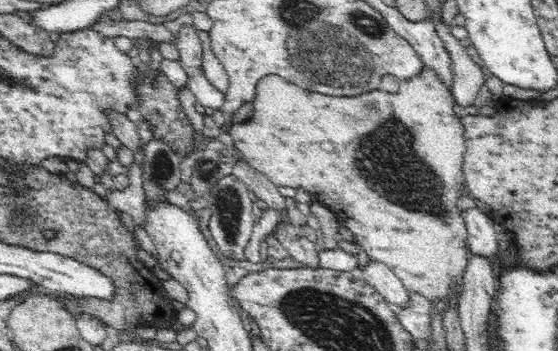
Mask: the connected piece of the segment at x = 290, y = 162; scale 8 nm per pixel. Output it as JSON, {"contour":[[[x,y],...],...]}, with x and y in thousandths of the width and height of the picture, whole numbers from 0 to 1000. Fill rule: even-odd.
{"contour":[[[760,182],[758,199],[751,211],[719,228],[711,259],[686,259],[679,251],[651,259],[643,271],[586,274],[584,268],[547,256],[507,219],[482,211],[482,217],[475,217],[461,234],[455,276],[457,319],[453,319],[450,342],[443,342],[439,353],[414,356],[412,365],[410,387],[421,399],[419,416],[428,422],[427,433],[435,439],[434,456],[443,456],[446,470],[475,496],[495,530],[543,536],[556,558],[566,558],[570,573],[600,607],[611,638],[629,655],[636,672],[636,692],[654,712],[665,744],[692,752],[719,798],[729,829],[754,838],[772,860],[783,852],[808,852],[814,838],[826,838],[837,749],[844,735],[837,707],[839,667],[832,618],[835,598],[819,587],[819,570],[833,541],[833,504],[828,501],[826,484],[826,456],[830,439],[833,439],[833,390],[830,387],[833,368],[814,316],[812,271],[796,242],[796,231],[780,211],[774,194],[769,194],[767,182]]]}

